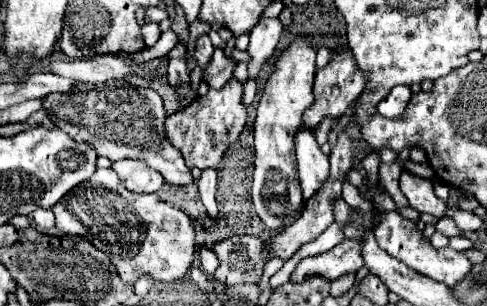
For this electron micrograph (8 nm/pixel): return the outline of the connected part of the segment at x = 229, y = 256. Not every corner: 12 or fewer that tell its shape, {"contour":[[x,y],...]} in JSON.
{"contour":[[229,238],[215,246],[215,282],[257,284],[263,240]]}

